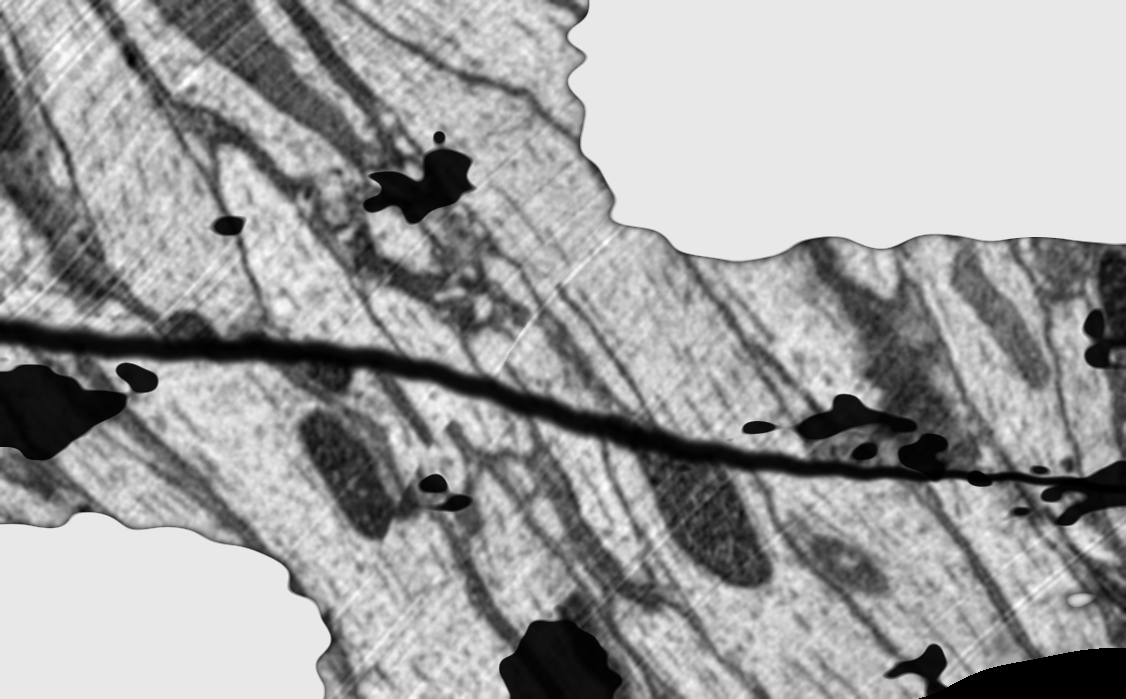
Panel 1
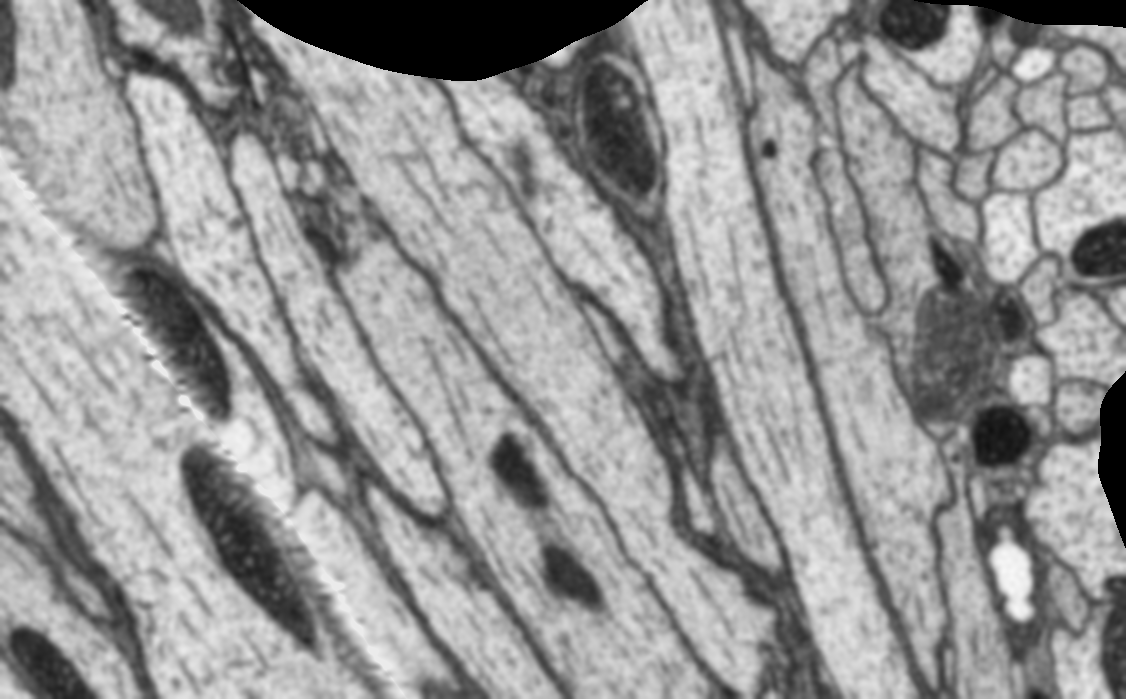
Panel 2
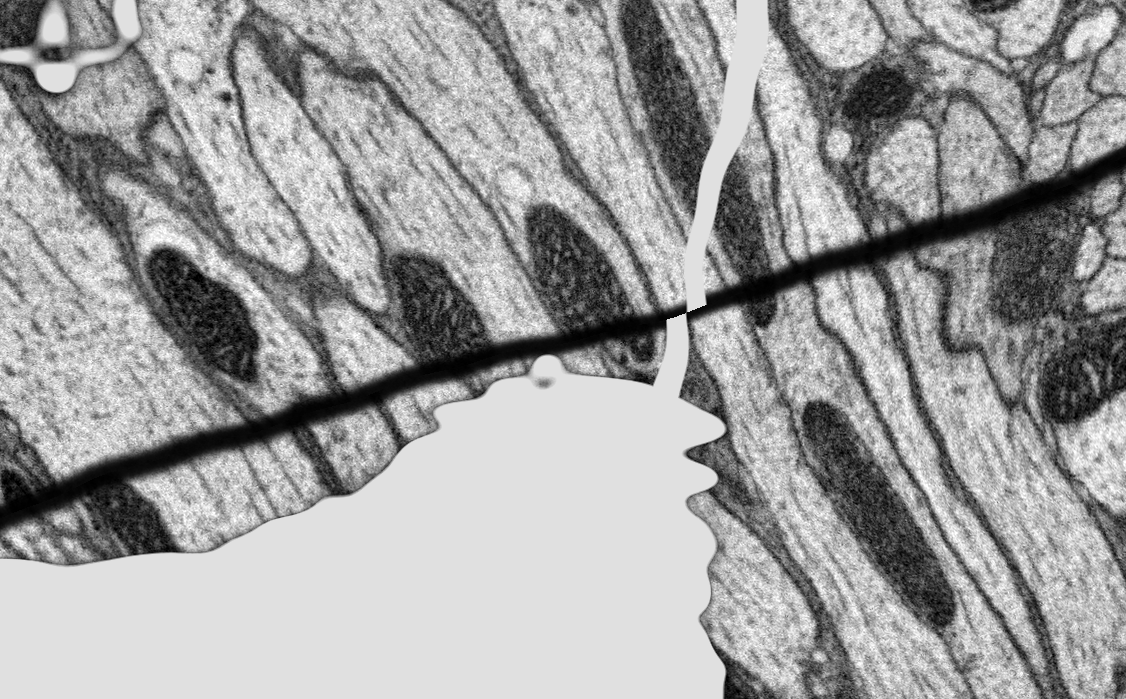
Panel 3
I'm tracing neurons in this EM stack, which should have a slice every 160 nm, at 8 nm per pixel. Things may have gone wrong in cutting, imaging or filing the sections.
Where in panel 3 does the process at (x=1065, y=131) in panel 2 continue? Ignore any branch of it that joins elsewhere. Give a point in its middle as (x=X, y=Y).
(x=1125, y=69)

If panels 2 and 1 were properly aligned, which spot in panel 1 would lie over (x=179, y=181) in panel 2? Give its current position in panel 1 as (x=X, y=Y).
(x=258, y=228)

